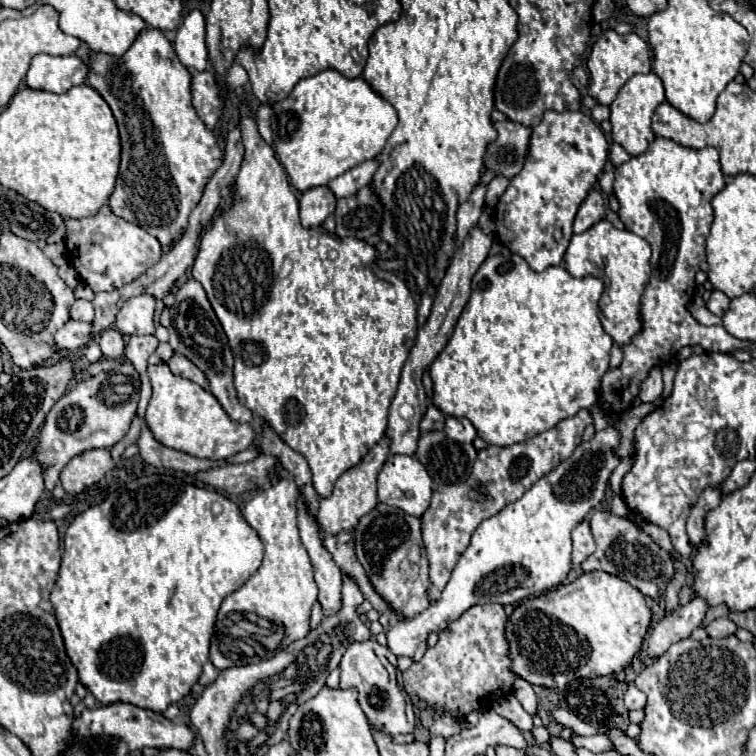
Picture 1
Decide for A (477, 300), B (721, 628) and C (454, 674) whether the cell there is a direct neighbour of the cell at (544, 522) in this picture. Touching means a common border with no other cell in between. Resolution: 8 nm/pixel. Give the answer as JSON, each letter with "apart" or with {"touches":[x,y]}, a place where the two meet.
{"A":{"touches":[603,428]},"B":"apart","C":{"touches":[468,609]}}

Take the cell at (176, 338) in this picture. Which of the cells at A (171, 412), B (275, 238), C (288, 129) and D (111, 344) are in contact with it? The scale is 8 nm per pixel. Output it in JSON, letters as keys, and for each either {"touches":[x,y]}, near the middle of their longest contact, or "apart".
{"A":{"touches":[226,411]},"B":{"touches":[228,345]},"C":"apart","D":"apart"}

